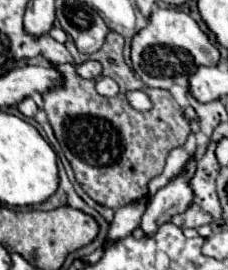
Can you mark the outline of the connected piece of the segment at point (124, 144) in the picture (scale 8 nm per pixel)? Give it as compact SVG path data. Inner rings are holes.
M109 31L103 47L93 53L93 59L101 63L103 67L103 73L101 75L109 75L113 77L117 83L119 83L119 95L117 97L101 97L97 91L95 91L95 81L93 79L81 79L75 71L75 65L77 63L83 63L83 61L89 61L91 55L83 55L77 51L75 43L69 39L65 45L69 49L69 53L73 55L75 63L65 63L61 67L57 67L61 71L61 75L65 77L65 87L61 89L53 89L53 91L47 91L43 93L43 109L47 113L47 119L55 131L55 137L57 141L61 143L63 147L63 153L67 157L67 161L71 163L73 167L73 173L75 173L75 179L79 181L79 185L83 187L83 191L93 199L97 201L99 205L103 207L109 207L109 209L119 209L123 205L129 205L129 203L135 203L139 201L141 197L147 195L147 183L161 175L163 173L163 167L165 167L165 159L169 155L171 149L175 147L181 147L185 141L187 141L187 135L191 133L191 123L183 117L183 109L179 107L179 103L173 99L173 95L169 91L163 91L163 89L151 89L145 87L141 83L141 79L135 77L135 73L131 71L131 67L125 63L123 59L123 37L115 31ZM133 89L143 89L149 99L153 101L153 109L147 111L147 113L139 113L135 111L127 99L125 99L125 93L127 91L133 91Z

